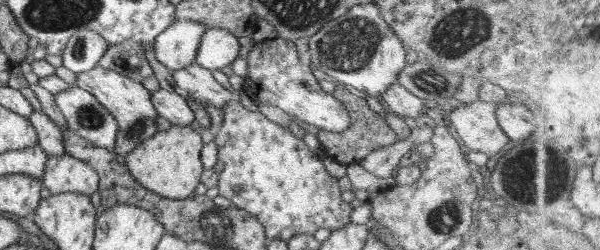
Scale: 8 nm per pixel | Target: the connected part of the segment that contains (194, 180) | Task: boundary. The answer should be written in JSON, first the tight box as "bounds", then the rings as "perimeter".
{"bounds":[125,126,203,200],"perimeter":[[[172,126],[138,144],[125,155],[125,161],[134,179],[152,193],[166,199],[184,200],[195,194],[203,171],[201,135],[191,126]]]}

